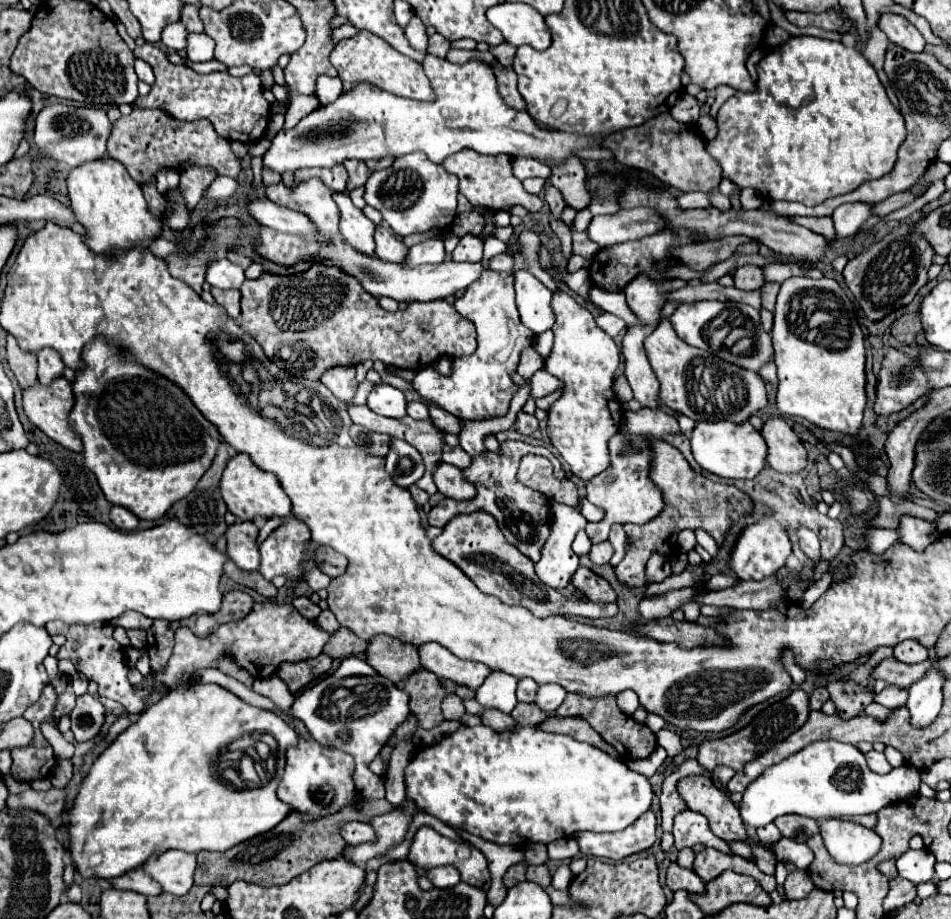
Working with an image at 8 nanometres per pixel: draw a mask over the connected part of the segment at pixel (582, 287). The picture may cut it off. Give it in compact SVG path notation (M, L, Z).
M579 269L575 273L567 273L563 277L563 281L579 295L583 295L587 299L587 291L591 287L591 281L589 281L589 269Z

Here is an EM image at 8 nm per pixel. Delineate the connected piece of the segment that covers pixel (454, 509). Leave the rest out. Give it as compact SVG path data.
M503 441L501 449L497 453L493 451L485 451L479 453L471 459L471 465L467 469L463 469L463 477L467 481L471 481L471 485L475 485L475 497L471 501L455 501L451 497L443 497L439 501L439 505L435 505L429 511L429 525L435 527L445 527L449 519L453 519L457 513L473 513L473 511L487 511L491 513L497 521L499 521L499 529L503 531L505 539L515 545L523 555L527 555L531 561L539 561L541 557L541 545L545 543L545 539L549 537L549 499L545 495L541 495L535 489L525 487L523 483L517 481L515 473L519 467L519 459L523 455L543 455L547 457L553 467L555 467L555 477L557 479L567 479L561 463L555 459L555 455L545 449L545 447L533 447L521 441Z

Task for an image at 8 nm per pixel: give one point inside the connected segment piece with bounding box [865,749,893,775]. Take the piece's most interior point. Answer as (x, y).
(878, 763)

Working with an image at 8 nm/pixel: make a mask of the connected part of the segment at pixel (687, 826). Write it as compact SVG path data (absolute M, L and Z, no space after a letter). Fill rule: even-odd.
M687 809L687 811L679 813L679 817L675 817L673 837L675 837L675 849L679 849L679 851L683 847L693 847L697 843L703 843L703 845L715 847L723 853L731 853L727 843L723 839L719 839L717 835L713 835L707 819L701 813L693 813L691 809Z

